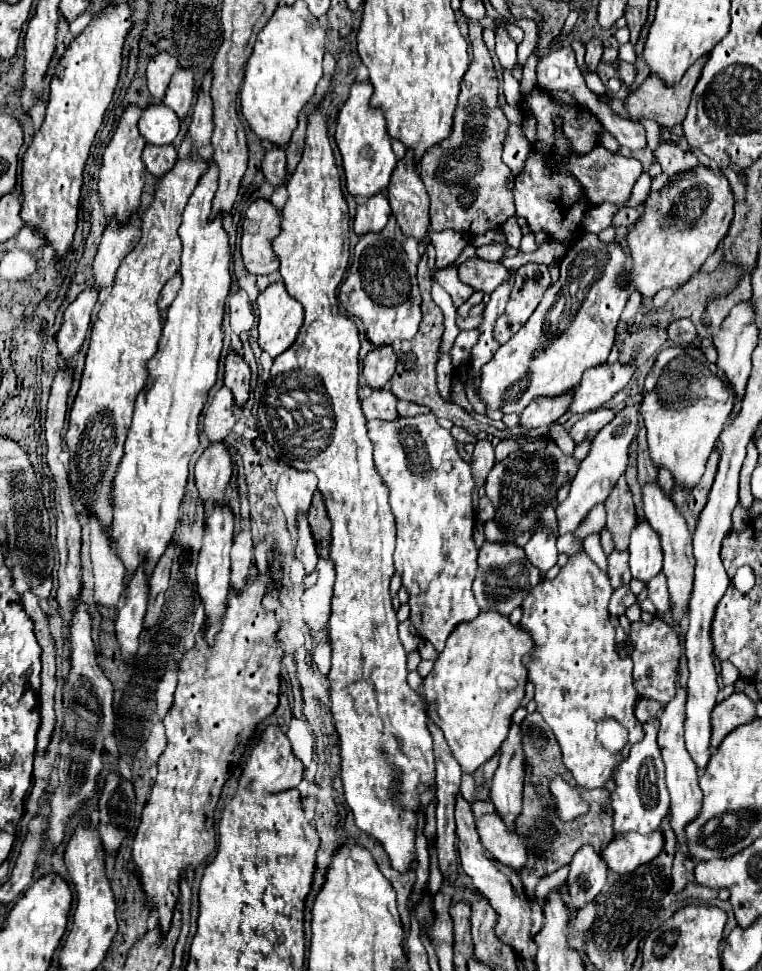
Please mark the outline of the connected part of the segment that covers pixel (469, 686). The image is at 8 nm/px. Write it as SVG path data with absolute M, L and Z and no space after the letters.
M479 614L473 622L457 626L433 670L423 678L421 694L429 704L427 714L443 732L463 772L473 774L505 742L511 716L525 694L527 672L521 660L529 650L531 638L519 624L509 624L509 618L501 618L501 614Z

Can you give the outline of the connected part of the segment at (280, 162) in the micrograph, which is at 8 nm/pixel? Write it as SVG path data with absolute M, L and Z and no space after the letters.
M269 148L265 158L263 158L261 170L265 174L265 180L271 186L275 186L275 188L281 186L285 182L285 176L287 176L287 170L285 170L285 150Z

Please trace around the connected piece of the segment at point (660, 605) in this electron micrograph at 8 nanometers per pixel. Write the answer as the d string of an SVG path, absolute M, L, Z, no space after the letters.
M663 574L655 576L655 582L649 582L647 590L649 590L649 600L653 602L657 612L659 614L667 614L671 610L671 602L669 602L669 592L667 592L665 576Z

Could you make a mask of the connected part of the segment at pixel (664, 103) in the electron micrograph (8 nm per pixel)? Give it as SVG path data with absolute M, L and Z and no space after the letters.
M705 54L701 60L697 60L697 62L685 72L685 76L681 78L681 82L675 84L675 86L665 84L659 74L649 74L649 78L647 78L635 92L631 92L631 94L627 96L625 108L627 108L627 112L631 114L631 118L633 118L633 120L651 118L651 120L655 120L659 126L663 126L663 128L673 128L673 126L681 124L683 118L685 118L685 114L687 114L687 106L689 106L693 88L695 88L699 76L701 76L701 70L703 70L707 58L709 58L709 54Z

